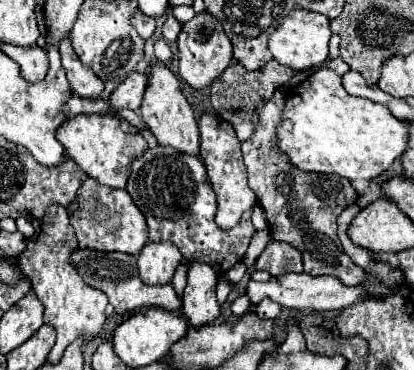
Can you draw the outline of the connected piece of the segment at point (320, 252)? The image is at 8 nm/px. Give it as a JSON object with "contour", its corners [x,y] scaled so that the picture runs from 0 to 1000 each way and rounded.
{"contour":[[[674,241],[655,262],[655,273],[645,273],[645,284],[626,295],[626,338],[616,343],[611,370],[601,370],[582,392],[601,473],[601,505],[645,576],[655,641],[664,651],[688,651],[727,678],[742,743],[809,743],[829,770],[857,776],[872,765],[872,754],[882,754],[882,738],[829,684],[824,651],[814,641],[814,581],[838,554],[857,549],[862,522],[848,495],[819,473],[727,468],[659,403],[655,386],[669,370],[664,338],[674,338],[679,327],[684,262],[688,251]]]}

